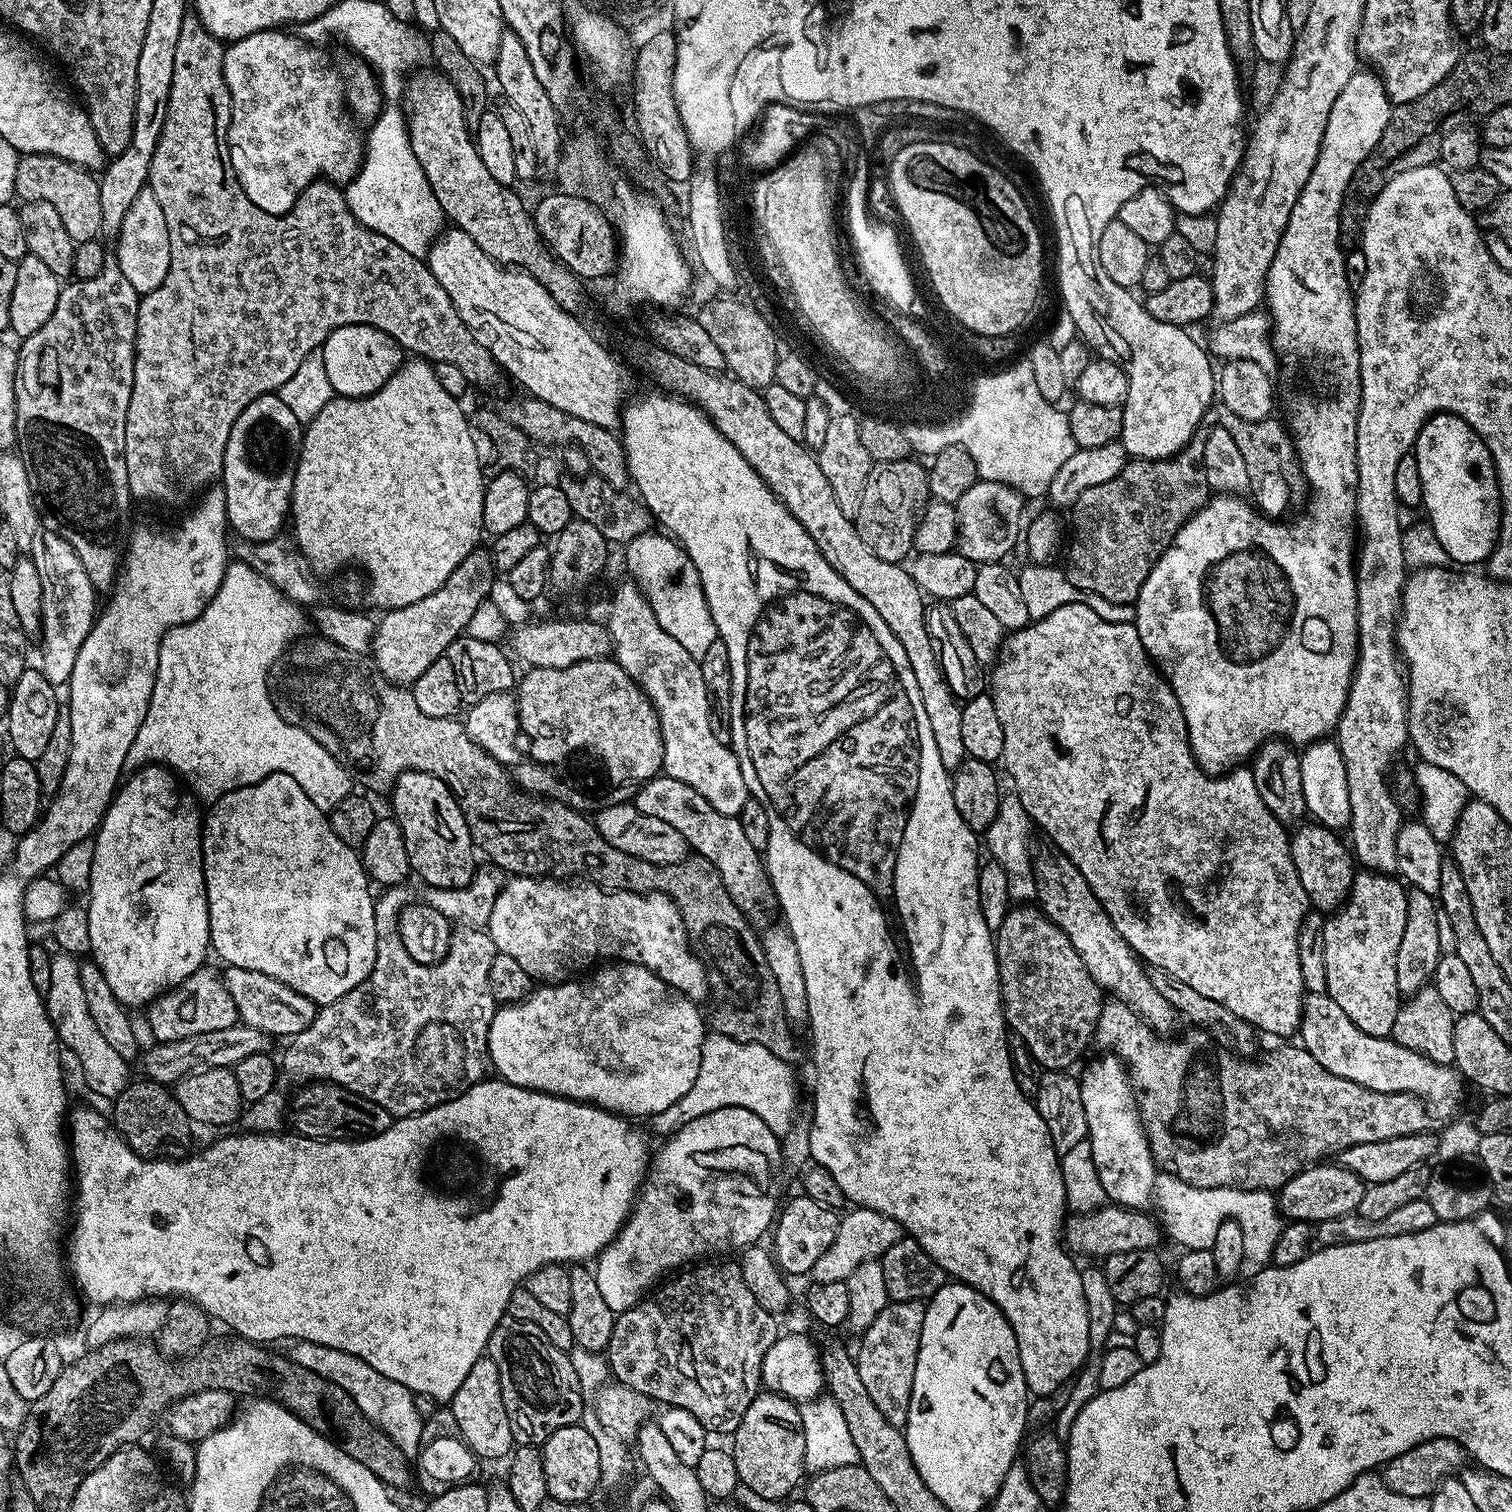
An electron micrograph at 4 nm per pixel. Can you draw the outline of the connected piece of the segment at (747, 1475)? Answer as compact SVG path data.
M761 1391L750 1402L746 1414L742 1414L742 1422L736 1427L734 1439L736 1441L730 1444L730 1451L738 1466L743 1487L762 1498L777 1502L787 1501L795 1493L792 1492L795 1488L797 1491L805 1473L805 1439L800 1409L793 1401L776 1392Z

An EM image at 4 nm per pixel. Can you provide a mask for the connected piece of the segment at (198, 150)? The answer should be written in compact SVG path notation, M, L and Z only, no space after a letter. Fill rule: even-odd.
M188 14L182 22L182 30L178 33L178 46L174 53L174 80L170 86L170 102L168 103L168 113L166 114L166 122L162 126L162 134L158 146L154 150L154 158L150 162L150 174L148 175L147 187L151 188L154 198L158 198L159 204L162 205L162 214L166 214L166 230L170 230L170 270L166 274L166 278L162 282L162 286L158 286L158 290L150 290L143 293L138 306L138 322L136 323L136 357L134 358L134 386L130 390L130 410L126 410L126 442L124 443L124 457L126 458L126 474L128 475L128 489L131 490L133 497L137 501L140 500L157 500L160 504L184 504L192 496L192 491L195 488L203 489L205 486L211 485L212 480L221 475L224 470L224 455L226 454L226 442L230 438L230 430L234 426L234 422L238 418L238 414L242 414L242 410L246 410L246 406L250 406L250 402L254 402L254 398L259 396L267 396L275 393L283 384L289 380L294 374L294 370L298 370L298 366L302 366L302 362L309 356L311 352L317 351L323 345L324 339L328 337L334 330L338 330L342 326L350 326L351 324L365 324L366 326L374 326L378 330L386 330L386 334L390 334L390 338L394 338L400 343L401 349L405 353L411 354L413 357L431 362L433 365L438 362L451 362L453 366L458 366L462 369L462 374L466 374L469 385L480 388L492 388L499 382L502 377L502 369L496 363L496 359L490 354L490 350L486 350L486 346L482 346L482 342L478 342L478 338L470 330L470 326L466 326L466 322L462 322L462 318L458 314L458 310L454 306L454 302L450 302L450 294L446 294L446 290L442 290L442 286L438 282L438 278L434 278L434 274L429 270L427 263L421 257L410 254L406 250L402 250L402 246L398 246L398 242L390 242L390 238L386 238L382 234L378 234L374 230L370 230L366 226L362 226L362 222L358 222L358 218L354 218L354 214L348 209L348 199L344 197L341 185L333 184L332 181L326 179L315 180L313 184L296 200L295 206L289 212L283 212L280 216L274 214L266 214L266 210L262 210L258 206L254 206L254 202L250 202L250 198L246 198L246 190L242 190L242 186L238 182L238 178L231 168L229 150L228 150L228 127L230 126L230 118L232 117L232 99L230 98L230 90L226 86L226 78L222 70L222 62L224 61L225 45L214 34L210 34L210 30L206 30L206 26L201 22L199 16Z

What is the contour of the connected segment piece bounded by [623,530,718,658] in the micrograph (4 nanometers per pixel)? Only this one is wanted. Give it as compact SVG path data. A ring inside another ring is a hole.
M656 531L642 533L623 549L628 572L632 575L629 577L647 596L650 610L654 610L654 618L658 618L658 626L662 626L670 638L678 641L686 654L699 658L710 650L710 642L718 637L698 570L671 535Z

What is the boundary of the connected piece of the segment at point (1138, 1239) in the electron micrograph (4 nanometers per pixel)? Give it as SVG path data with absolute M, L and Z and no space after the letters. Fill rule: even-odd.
M1104 1204L1097 1209L1073 1213L1066 1221L1062 1240L1065 1247L1076 1256L1100 1256L1107 1258L1116 1253L1131 1250L1155 1251L1164 1239L1164 1232L1159 1221L1148 1216L1148 1212L1141 1209L1129 1209L1116 1204Z

